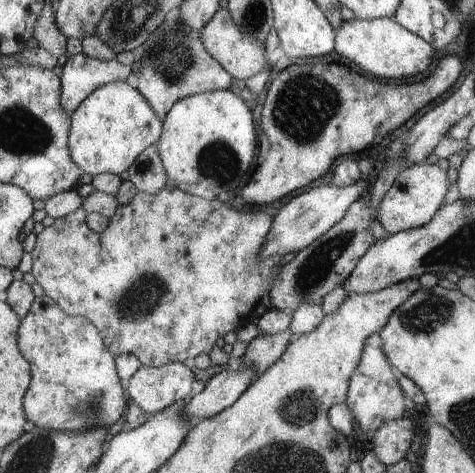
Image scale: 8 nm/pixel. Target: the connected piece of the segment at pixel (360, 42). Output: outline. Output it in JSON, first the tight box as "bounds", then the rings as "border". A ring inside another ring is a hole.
{"bounds":[337,17,431,78],"border":[[[383,17],[375,20],[354,20],[343,22],[339,26],[337,54],[349,58],[363,72],[375,78],[407,78],[415,72],[427,72],[431,60],[431,45],[426,39],[419,38],[414,32],[403,27],[395,18]]]}

